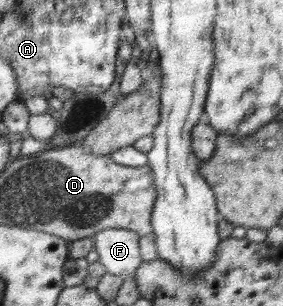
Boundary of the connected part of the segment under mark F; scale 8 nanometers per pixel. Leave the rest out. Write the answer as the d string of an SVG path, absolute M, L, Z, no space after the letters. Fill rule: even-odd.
M110 227L93 238L97 260L109 274L130 275L144 263L140 252L141 235L134 230Z

